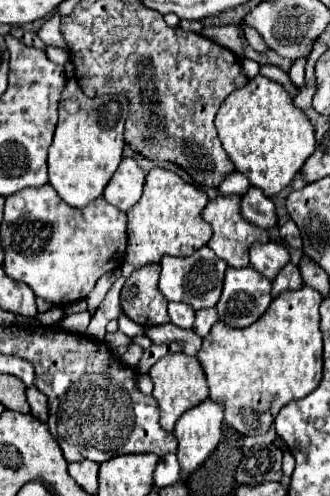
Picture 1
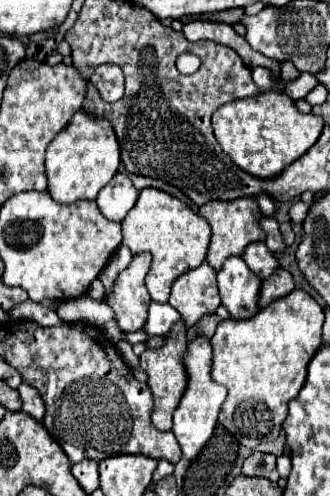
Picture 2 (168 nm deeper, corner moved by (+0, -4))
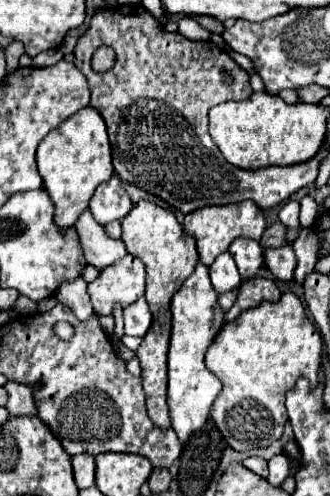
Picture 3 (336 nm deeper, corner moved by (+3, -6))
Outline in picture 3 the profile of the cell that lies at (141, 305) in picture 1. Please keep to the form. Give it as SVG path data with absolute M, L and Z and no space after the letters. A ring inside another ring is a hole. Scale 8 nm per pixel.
M127 254L119 262L103 268L87 292L95 312L99 316L111 316L115 302L129 306L145 294L145 266L139 258Z

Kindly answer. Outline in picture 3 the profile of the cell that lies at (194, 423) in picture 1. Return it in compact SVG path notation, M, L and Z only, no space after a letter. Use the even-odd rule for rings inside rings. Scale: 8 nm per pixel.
M199 262L193 274L183 282L183 286L175 292L171 300L171 314L173 314L173 330L169 340L169 388L167 388L167 404L171 410L171 424L177 432L181 442L199 430L207 418L213 400L221 392L221 382L211 374L205 366L205 352L211 346L213 338L219 334L219 328L225 324L225 312L217 302L217 292L209 280L209 268Z

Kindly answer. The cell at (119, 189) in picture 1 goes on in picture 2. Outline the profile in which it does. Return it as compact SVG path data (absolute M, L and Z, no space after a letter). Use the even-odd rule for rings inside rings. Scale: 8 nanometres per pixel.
M118 172L100 192L96 198L96 204L100 208L100 212L114 222L122 222L126 218L126 214L132 210L132 206L136 204L138 198L138 190L132 184L130 176Z

